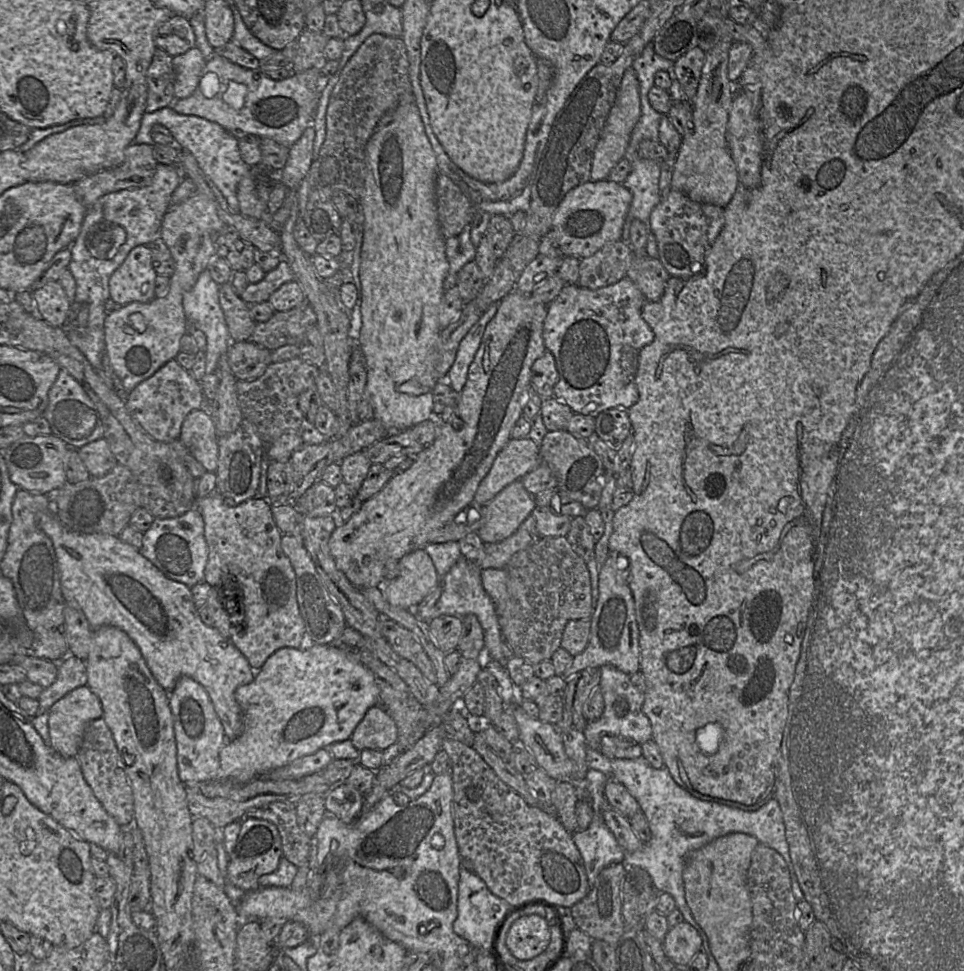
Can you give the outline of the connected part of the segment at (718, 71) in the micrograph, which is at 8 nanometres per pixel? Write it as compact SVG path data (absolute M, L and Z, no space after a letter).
M721 40L706 53L697 94L690 101L694 129L682 135L671 188L686 194L693 201L725 208L739 184L736 164L728 148L726 132L736 85L728 77L728 59L732 40Z

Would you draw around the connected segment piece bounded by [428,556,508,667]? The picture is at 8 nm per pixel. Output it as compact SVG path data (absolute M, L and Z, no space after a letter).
M461 556L450 571L441 578L442 593L434 607L429 610L428 621L441 615L451 615L463 619L468 614L474 614L484 631L484 642L488 650L488 657L506 667L508 659L504 656L502 650L502 632L499 619L495 605L483 587L481 571L482 569L477 563Z

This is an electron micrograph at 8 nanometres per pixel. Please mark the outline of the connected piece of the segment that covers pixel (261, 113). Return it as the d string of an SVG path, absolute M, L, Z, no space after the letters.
M218 54L207 59L200 78L207 73L215 73L218 77L219 90L216 95L205 97L198 85L189 97L173 101L171 108L175 112L215 122L237 139L255 135L270 138L288 148L314 121L322 91L328 82L319 69L292 74L283 80L273 80L261 69L243 68Z

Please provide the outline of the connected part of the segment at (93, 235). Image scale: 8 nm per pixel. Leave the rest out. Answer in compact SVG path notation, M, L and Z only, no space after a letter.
M109 221L97 223L87 235L85 244L96 259L112 259L126 240L125 230Z

